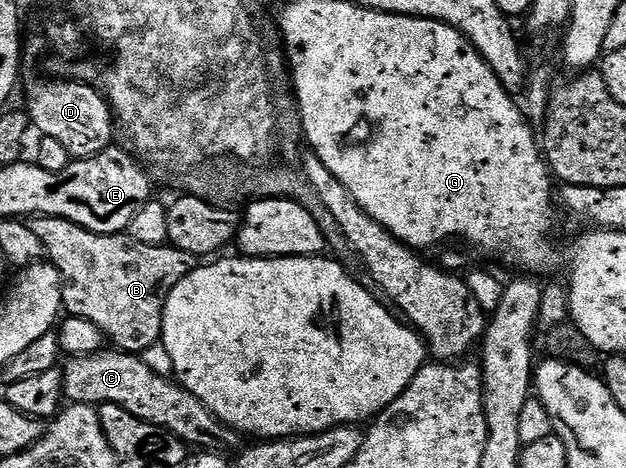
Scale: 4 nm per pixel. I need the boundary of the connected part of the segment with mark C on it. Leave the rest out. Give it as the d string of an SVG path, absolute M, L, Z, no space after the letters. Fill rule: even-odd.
M114 347L98 353L71 355L62 366L63 395L72 405L116 405L129 415L177 435L189 447L199 451L227 451L240 448L240 434L231 429L170 376L162 377L143 362L142 356L125 353Z

